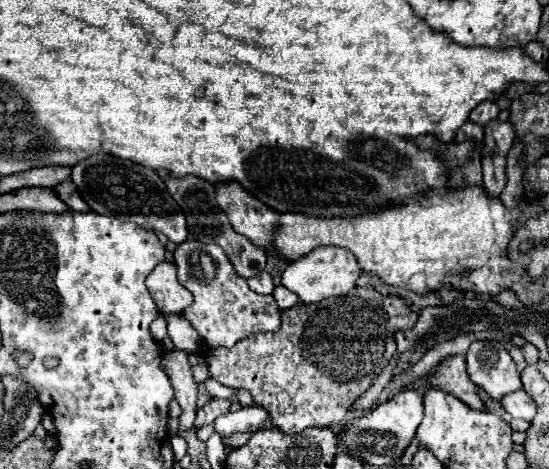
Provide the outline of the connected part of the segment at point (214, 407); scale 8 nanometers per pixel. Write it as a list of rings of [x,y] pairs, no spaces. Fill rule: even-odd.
[[[213,398],[209,400],[203,408],[197,410],[197,418],[195,418],[195,428],[199,426],[205,426],[205,424],[213,424],[213,420],[225,412],[229,412],[229,406],[231,406],[231,400],[219,400],[219,398]]]

